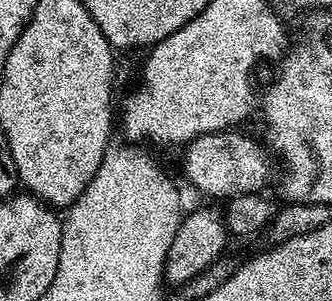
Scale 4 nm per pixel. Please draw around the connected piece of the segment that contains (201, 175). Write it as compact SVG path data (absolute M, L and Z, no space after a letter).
M232 128L209 132L197 136L182 147L183 174L193 189L220 200L238 194L258 194L264 189L263 185L271 178L272 159L268 147L262 141L254 142L241 131L242 129Z

